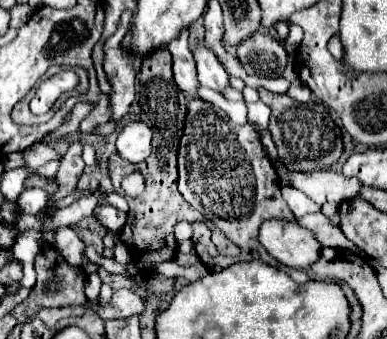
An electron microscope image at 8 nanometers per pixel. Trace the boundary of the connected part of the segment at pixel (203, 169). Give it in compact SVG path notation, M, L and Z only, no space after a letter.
M198 97L192 99L188 103L186 127L180 139L178 171L178 189L188 205L212 221L242 251L236 259L220 257L214 243L210 241L210 229L206 225L194 223L192 243L200 261L210 271L220 271L230 261L252 261L258 257L264 263L288 273L296 283L308 281L306 271L282 265L258 241L258 227L262 221L272 217L290 217L292 213L280 195L280 177L260 143L260 135L250 125L236 125L220 107L214 107L212 103Z

